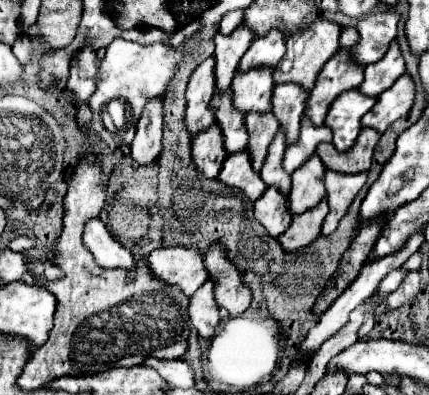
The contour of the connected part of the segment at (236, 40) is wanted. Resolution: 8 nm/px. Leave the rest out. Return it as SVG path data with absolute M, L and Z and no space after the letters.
M239 25L231 35L215 35L215 77L217 77L217 91L223 93L229 89L229 83L239 67L241 57L251 47L255 39L253 31L245 25Z

